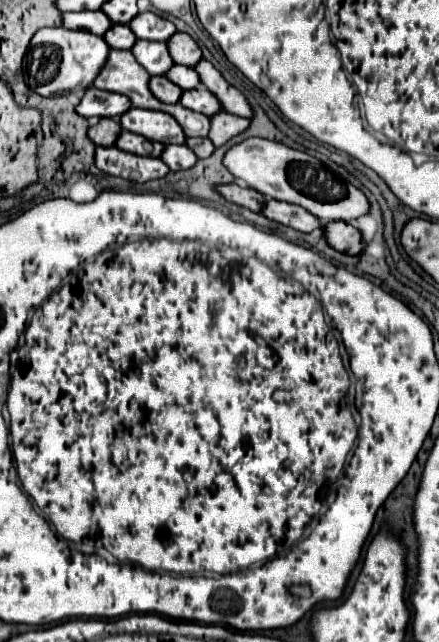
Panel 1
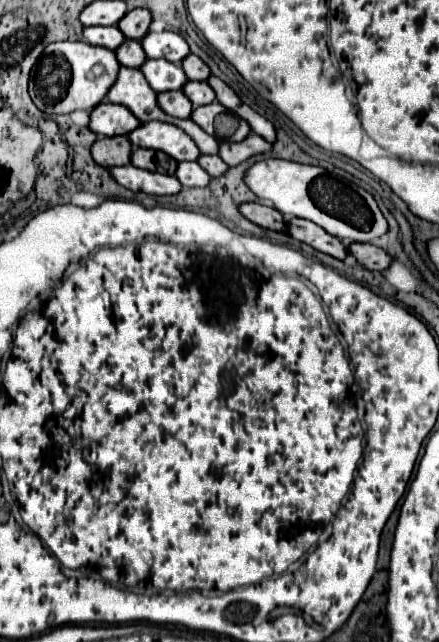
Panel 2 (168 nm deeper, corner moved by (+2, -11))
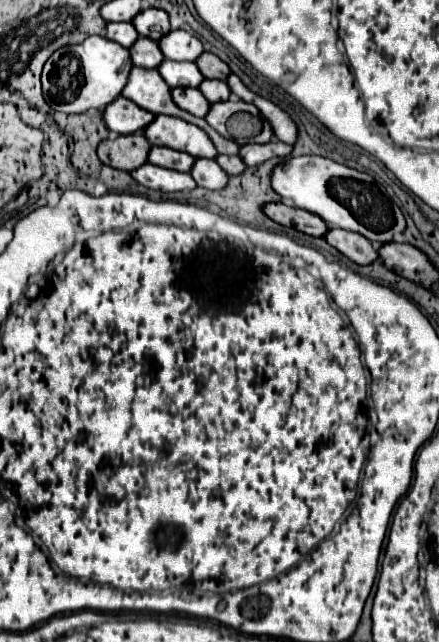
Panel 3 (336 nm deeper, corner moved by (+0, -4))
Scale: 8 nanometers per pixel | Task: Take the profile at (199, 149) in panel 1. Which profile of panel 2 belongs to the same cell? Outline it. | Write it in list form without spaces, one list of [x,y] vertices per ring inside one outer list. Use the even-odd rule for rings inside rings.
[[[202,154],[200,160],[198,160],[198,164],[200,164],[212,178],[222,176],[222,174],[228,170],[228,164],[224,164],[224,160],[222,160],[220,156],[206,156],[206,154]]]

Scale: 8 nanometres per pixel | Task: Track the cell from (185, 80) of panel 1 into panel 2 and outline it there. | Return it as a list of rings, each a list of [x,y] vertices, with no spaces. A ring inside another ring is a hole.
[[[188,82],[182,90],[184,90],[184,94],[192,100],[194,108],[212,104],[212,102],[216,100],[216,94],[214,94],[214,90],[210,88],[208,82]]]

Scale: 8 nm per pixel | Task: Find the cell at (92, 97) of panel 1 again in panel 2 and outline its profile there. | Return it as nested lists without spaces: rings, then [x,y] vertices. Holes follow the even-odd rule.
[[[102,102],[90,114],[90,130],[100,136],[124,136],[136,130],[142,122],[128,112],[128,108]]]

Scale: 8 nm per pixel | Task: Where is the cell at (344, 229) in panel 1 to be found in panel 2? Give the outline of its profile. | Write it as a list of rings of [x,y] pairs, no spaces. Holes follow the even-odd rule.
[[[350,244],[350,254],[368,270],[384,272],[392,264],[392,256],[374,244]]]

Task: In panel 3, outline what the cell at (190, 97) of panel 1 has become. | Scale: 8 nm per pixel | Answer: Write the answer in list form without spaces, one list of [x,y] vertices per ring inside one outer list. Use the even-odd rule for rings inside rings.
[[[218,101],[218,103],[212,103],[210,105],[210,113],[206,113],[206,121],[208,121],[208,125],[210,127],[214,127],[220,135],[224,135],[224,137],[230,137],[228,135],[228,131],[226,131],[226,119],[232,115],[232,113],[236,113],[236,111],[252,111],[254,107],[252,105],[248,105],[248,103],[244,103],[244,101]]]

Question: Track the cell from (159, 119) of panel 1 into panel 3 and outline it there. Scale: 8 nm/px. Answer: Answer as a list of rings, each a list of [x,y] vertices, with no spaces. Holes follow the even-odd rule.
[[[158,115],[144,129],[144,135],[150,141],[150,145],[164,145],[176,151],[186,151],[196,159],[200,157],[214,159],[218,155],[216,147],[200,127],[186,123],[178,117]]]

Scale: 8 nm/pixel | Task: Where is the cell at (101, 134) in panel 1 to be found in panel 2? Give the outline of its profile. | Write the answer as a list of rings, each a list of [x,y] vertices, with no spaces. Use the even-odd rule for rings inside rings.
[[[128,136],[98,138],[92,146],[92,158],[96,160],[96,164],[104,168],[130,164],[130,154],[132,154],[132,142],[128,140]]]

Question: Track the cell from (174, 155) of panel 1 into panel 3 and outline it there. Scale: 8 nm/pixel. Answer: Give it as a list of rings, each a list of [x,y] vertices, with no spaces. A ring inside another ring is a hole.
[[[196,159],[194,169],[190,169],[190,175],[194,177],[196,185],[212,191],[222,189],[228,183],[228,175],[218,167],[214,159]]]

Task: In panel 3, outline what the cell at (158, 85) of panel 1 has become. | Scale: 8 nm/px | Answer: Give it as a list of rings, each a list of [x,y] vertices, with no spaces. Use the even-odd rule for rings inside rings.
[[[190,87],[172,89],[172,99],[180,109],[184,109],[196,117],[204,117],[208,113],[208,107],[210,107],[206,97],[202,93],[198,93],[198,89],[190,89]]]

